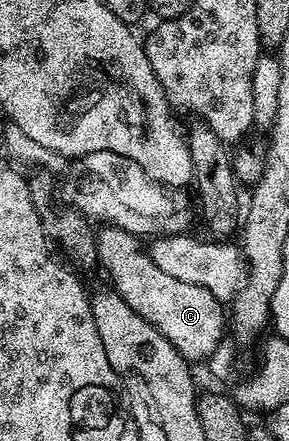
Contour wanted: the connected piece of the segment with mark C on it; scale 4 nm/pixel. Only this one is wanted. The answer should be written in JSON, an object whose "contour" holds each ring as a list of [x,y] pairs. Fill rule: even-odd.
{"contour":[[[102,226],[96,232],[97,262],[109,271],[112,290],[155,327],[186,361],[212,360],[218,354],[221,338],[227,335],[227,311],[219,300],[199,285],[187,285],[163,273],[150,258],[142,240],[123,228]],[[102,230],[102,231],[100,231]],[[142,243],[142,247],[141,247]]]}

